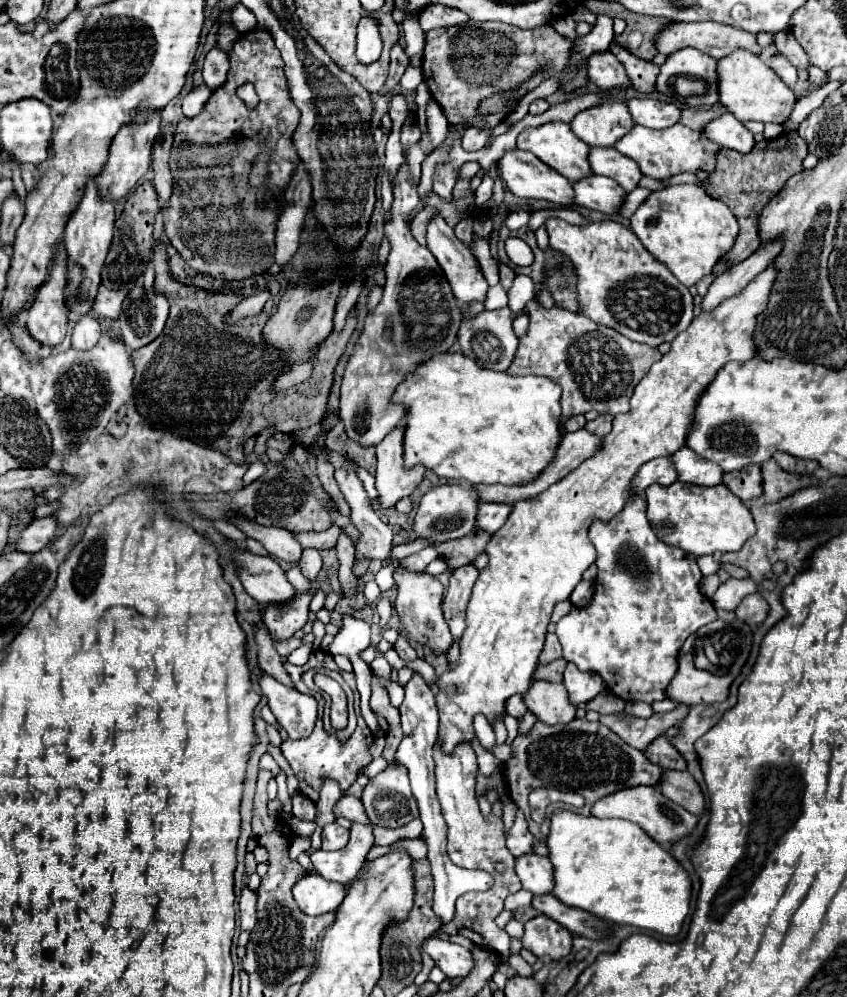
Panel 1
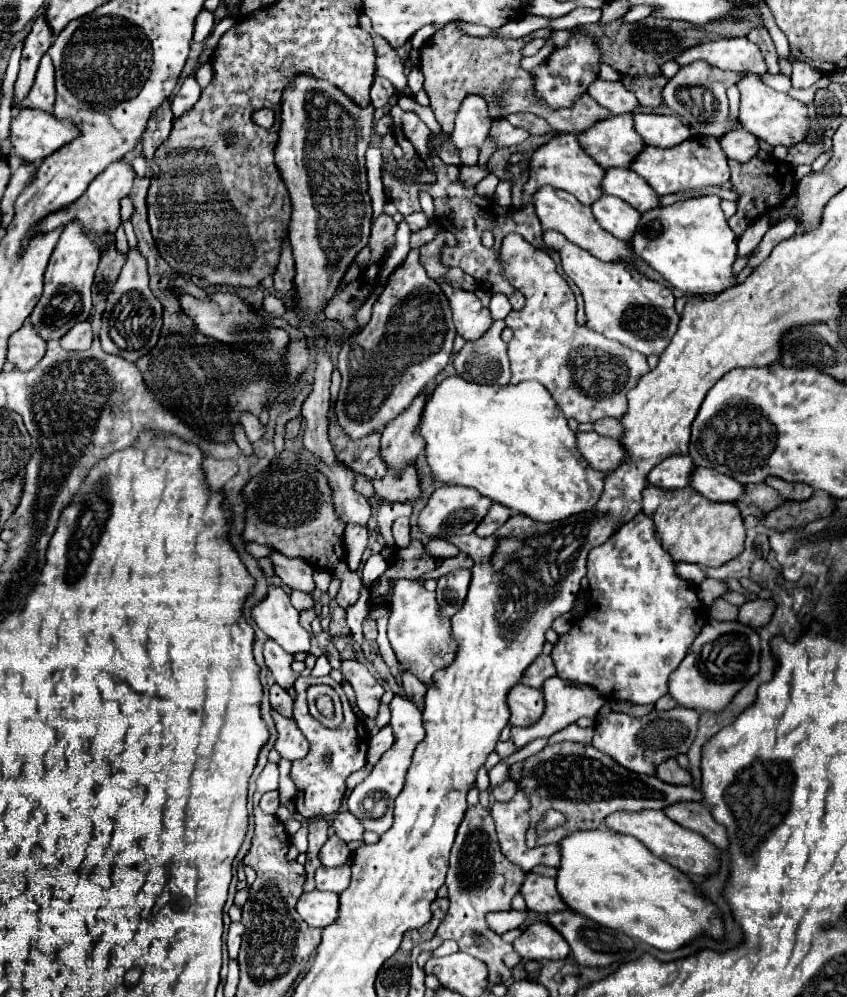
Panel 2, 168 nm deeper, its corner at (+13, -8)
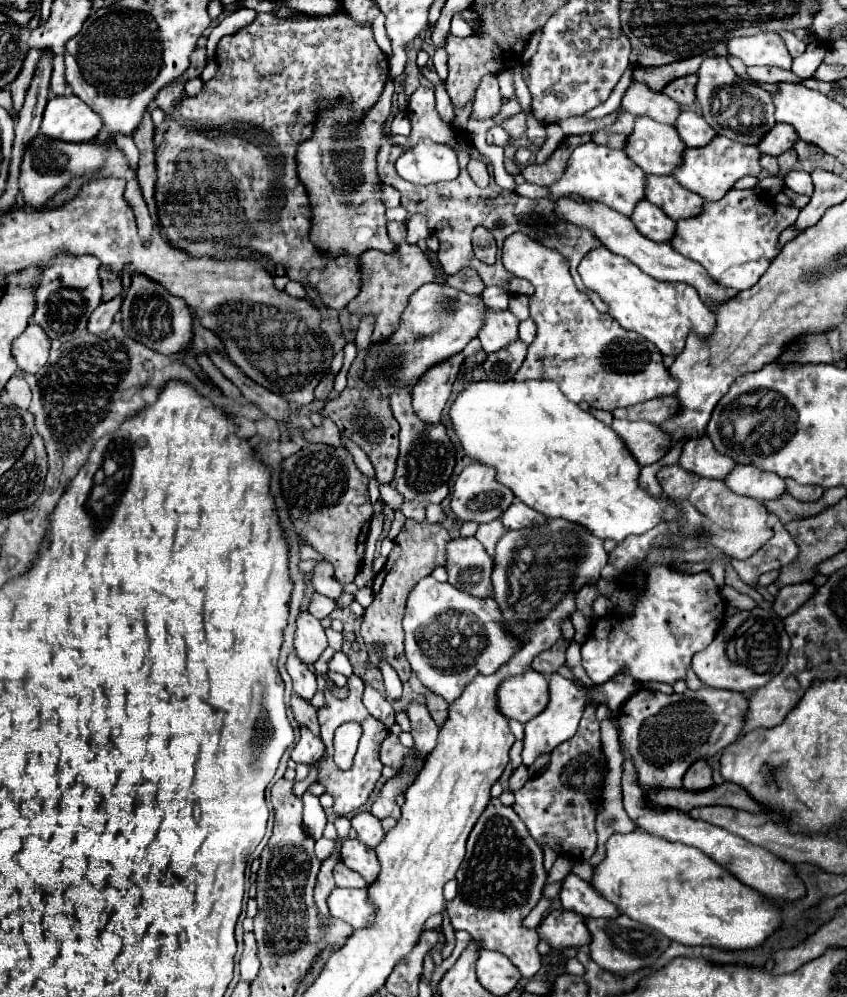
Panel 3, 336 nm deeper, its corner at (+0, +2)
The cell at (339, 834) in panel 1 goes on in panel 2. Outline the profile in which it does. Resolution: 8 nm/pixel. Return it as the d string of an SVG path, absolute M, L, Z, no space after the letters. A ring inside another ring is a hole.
M332 835L326 845L320 849L320 861L324 867L340 867L346 865L350 859L350 849L346 847L344 841L340 841L340 837Z

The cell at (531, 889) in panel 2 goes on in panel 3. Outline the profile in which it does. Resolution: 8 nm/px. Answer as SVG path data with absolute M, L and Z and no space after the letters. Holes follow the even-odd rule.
M569 873L563 879L559 899L561 899L563 909L579 913L583 917L619 915L619 911L617 911L617 907L613 907L613 903L609 903L607 899L601 899L601 895L597 895L597 891L593 891L593 887L587 881L583 881L581 877L577 877L575 873Z

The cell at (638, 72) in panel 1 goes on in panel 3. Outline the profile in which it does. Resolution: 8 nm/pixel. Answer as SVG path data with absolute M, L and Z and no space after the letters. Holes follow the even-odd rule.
M685 75L681 79L673 79L671 83L667 83L661 93L677 101L679 105L691 105L695 101L695 83L697 75Z

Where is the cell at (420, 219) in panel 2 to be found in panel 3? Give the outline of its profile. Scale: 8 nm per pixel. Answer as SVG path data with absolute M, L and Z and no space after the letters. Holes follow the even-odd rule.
M411 215L407 221L407 231L409 231L409 241L417 243L419 239L427 239L431 235L427 227L427 219L423 215Z

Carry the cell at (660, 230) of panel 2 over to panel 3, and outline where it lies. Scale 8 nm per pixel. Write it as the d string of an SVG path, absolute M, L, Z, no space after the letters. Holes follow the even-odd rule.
M731 189L723 199L719 201L705 201L701 213L697 213L695 217L689 219L679 219L677 221L677 231L673 233L673 239L669 241L669 245L681 253L683 257L697 261L699 265L705 267L705 271L723 287L731 287L737 291L745 291L749 287L753 287L759 277L765 273L765 269L769 267L769 263L775 259L775 255L779 253L777 249L777 237L783 229L791 227L795 223L799 215L797 207L787 207L787 205L779 205L779 203L771 203L767 201L763 195L753 193L751 189Z

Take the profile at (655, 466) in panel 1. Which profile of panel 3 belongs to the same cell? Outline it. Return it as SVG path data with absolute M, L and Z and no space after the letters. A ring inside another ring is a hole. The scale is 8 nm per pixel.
M707 435L689 439L683 445L679 465L689 473L711 479L723 479L723 475L735 467L735 463L727 455L721 455L713 449L713 443L709 443Z

